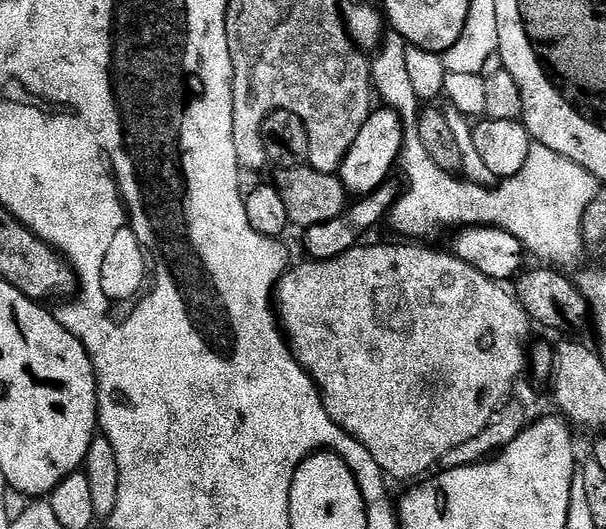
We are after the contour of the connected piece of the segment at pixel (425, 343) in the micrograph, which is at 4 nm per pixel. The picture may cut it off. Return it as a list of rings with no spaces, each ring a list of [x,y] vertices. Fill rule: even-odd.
[[[419,242],[399,243],[403,244],[371,244],[368,248],[356,246],[332,260],[308,259],[307,264],[299,264],[296,268],[295,265],[288,267],[275,289],[273,304],[283,334],[291,345],[291,353],[319,388],[319,397],[323,400],[329,418],[333,418],[337,426],[357,438],[365,450],[373,454],[377,466],[381,466],[383,473],[392,481],[415,482],[426,477],[432,471],[430,468],[434,469],[439,460],[449,454],[449,450],[461,446],[461,442],[469,442],[469,438],[477,438],[477,434],[481,434],[481,430],[485,430],[488,422],[495,417],[500,405],[510,397],[507,395],[510,394],[515,379],[525,372],[529,360],[527,335],[533,329],[533,321],[519,305],[518,299],[508,289],[508,293],[503,289],[506,287],[500,281],[485,278],[485,274],[473,270],[473,266],[461,262],[461,258],[450,251],[438,252],[435,248],[422,248],[419,245],[422,243]]]

